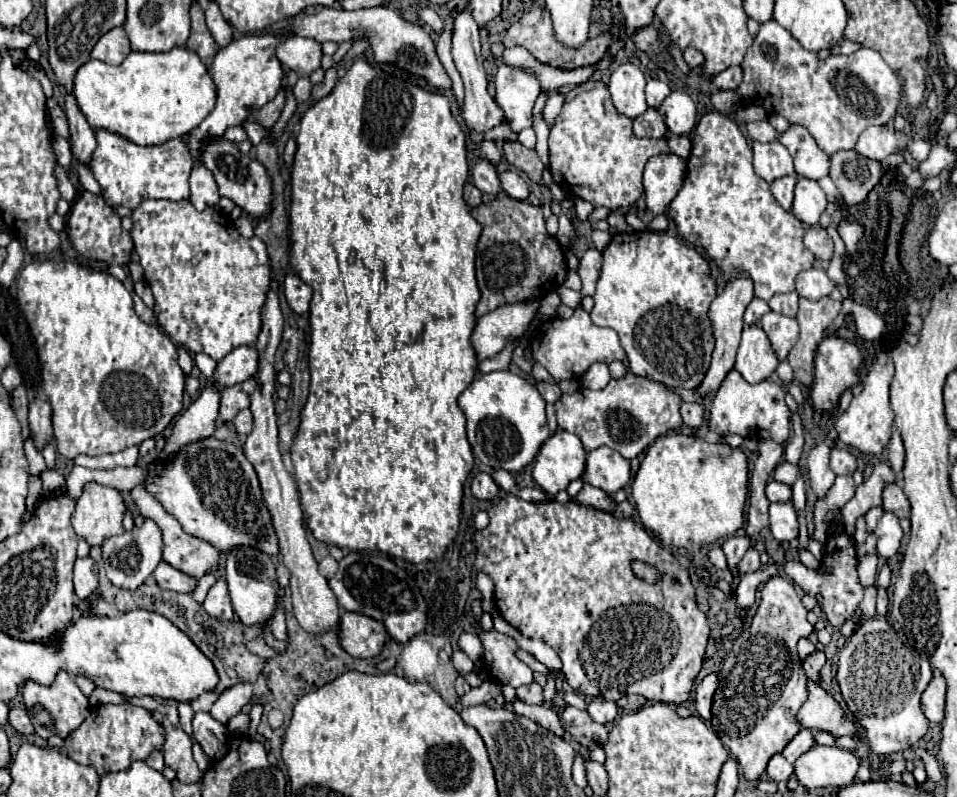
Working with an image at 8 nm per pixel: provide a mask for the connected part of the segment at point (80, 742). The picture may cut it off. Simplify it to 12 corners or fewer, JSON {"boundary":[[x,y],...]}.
{"boundary":[[129,703],[100,705],[65,753],[103,777],[161,749],[165,729]]}

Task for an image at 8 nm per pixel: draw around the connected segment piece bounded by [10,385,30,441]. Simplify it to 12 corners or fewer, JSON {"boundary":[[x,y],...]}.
{"boundary":[[24,385],[11,393],[11,405],[21,424],[23,441],[30,436],[28,392]]}

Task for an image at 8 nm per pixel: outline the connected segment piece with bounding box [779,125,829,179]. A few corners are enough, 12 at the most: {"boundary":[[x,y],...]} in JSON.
{"boundary":[[791,125],[779,141],[799,177],[821,179],[829,157],[805,127]]}

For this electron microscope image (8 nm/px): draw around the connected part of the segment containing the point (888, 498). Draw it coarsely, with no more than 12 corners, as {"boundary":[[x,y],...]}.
{"boundary":[[897,483],[883,489],[885,511],[909,517],[909,499]]}

